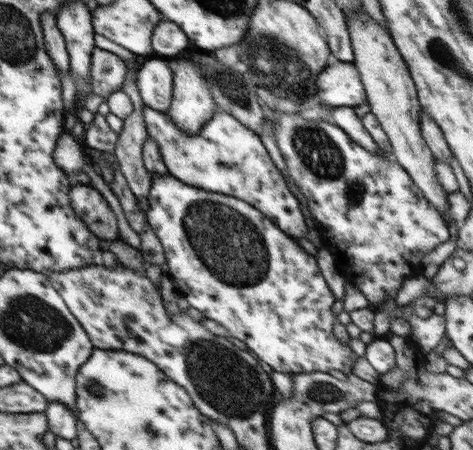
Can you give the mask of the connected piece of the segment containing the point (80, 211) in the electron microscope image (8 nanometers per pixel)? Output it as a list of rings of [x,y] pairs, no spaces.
[[[76,184],[69,190],[70,206],[76,217],[99,239],[119,238],[116,214],[104,196],[91,185]]]

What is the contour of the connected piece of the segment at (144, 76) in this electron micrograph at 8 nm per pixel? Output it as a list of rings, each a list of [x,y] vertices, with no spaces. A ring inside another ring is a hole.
[[[155,55],[142,59],[136,74],[136,88],[144,106],[158,112],[168,111],[173,96],[173,72],[168,60]]]

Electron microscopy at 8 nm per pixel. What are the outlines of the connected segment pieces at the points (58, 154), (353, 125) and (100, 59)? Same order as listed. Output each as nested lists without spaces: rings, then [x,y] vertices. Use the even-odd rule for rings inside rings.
[[[63,132],[54,150],[54,163],[66,174],[82,171],[82,166],[91,163],[91,160],[89,156],[85,156],[81,147],[81,142],[74,135]]]
[[[339,107],[332,111],[332,122],[335,126],[342,128],[354,143],[362,146],[366,151],[374,155],[382,155],[382,150],[371,138],[371,134],[364,129],[361,119],[355,114],[354,107]]]
[[[96,46],[94,47],[90,69],[90,92],[92,94],[108,99],[108,96],[110,96],[112,92],[116,92],[123,88],[126,73],[126,63],[119,56]]]

